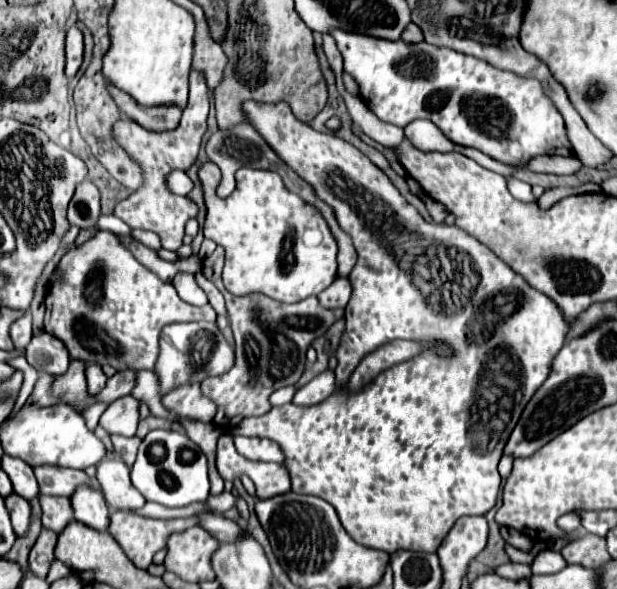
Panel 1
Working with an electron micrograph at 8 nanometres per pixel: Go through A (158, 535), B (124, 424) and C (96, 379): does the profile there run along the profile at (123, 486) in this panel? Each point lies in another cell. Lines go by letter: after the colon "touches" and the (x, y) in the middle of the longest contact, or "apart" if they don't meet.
A: touches (123, 510)
B: apart
C: apart

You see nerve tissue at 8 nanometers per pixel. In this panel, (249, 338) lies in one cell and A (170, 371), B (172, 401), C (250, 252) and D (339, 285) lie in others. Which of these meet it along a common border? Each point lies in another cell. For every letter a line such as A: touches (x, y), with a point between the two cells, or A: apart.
A: touches (229, 369)
B: touches (211, 400)
C: touches (254, 292)
D: touches (325, 307)

